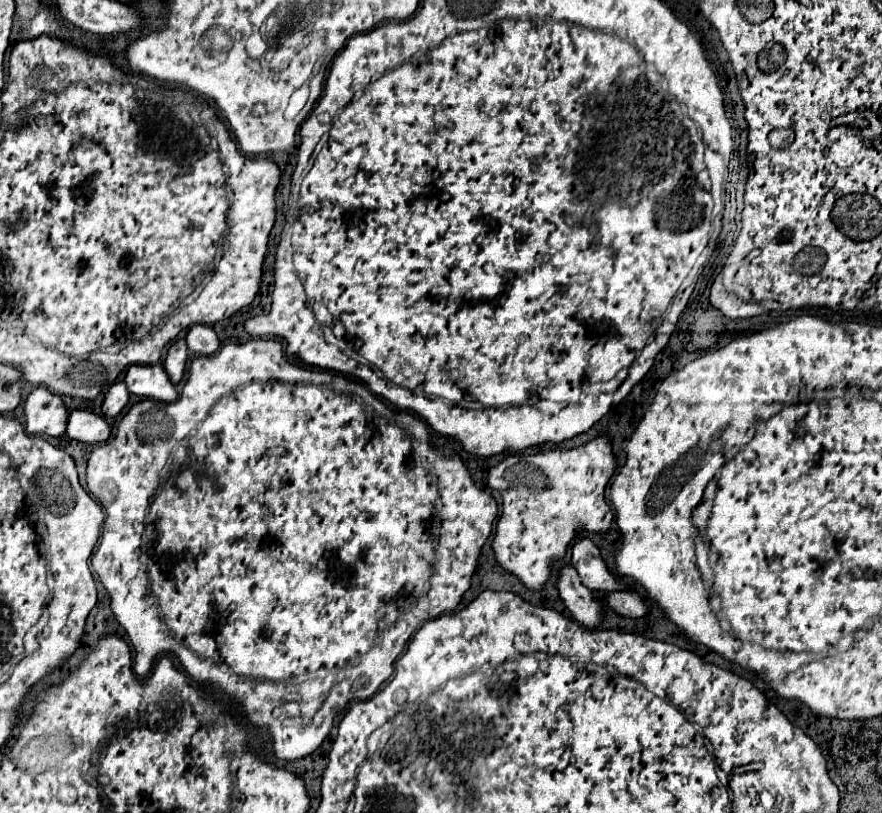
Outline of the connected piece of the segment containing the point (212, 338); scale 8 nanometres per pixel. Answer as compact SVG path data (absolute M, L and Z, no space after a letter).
M193 325L185 335L185 343L191 355L213 355L221 345L215 331L207 325Z

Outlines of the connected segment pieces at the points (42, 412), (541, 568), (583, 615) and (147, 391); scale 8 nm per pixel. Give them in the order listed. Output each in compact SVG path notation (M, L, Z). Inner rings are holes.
M35 387L25 399L27 433L59 437L65 433L67 409L59 395L45 387Z
M597 437L587 445L569 449L569 451L543 451L541 455L529 455L519 459L517 455L509 455L497 467L489 471L489 487L495 487L503 495L503 513L497 521L493 551L497 563L519 577L529 589L541 589L551 573L551 561L565 555L569 541L581 531L587 529L591 533L605 533L611 527L613 513L605 503L605 485L615 471L615 459L611 453L609 439Z
M565 565L559 571L557 577L557 589L559 589L559 597L563 599L565 607L571 611L571 615L587 625L587 627L595 627L601 621L601 607L599 601L595 599L593 591L585 589L579 581L579 575L573 567Z
M131 365L125 371L123 381L129 393L137 397L151 397L159 401L173 401L177 397L175 385L171 385L161 365Z

